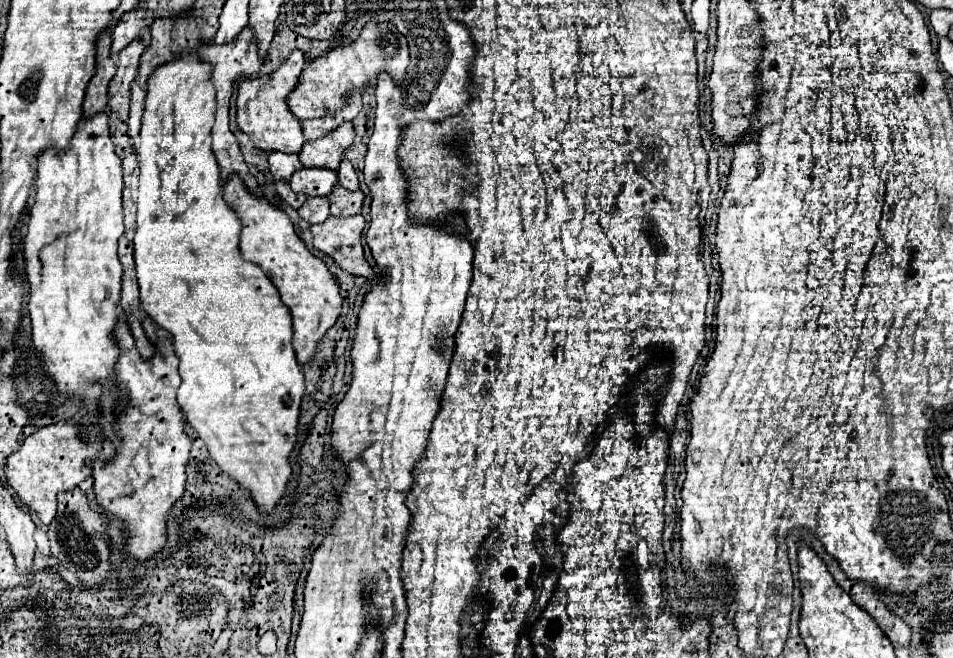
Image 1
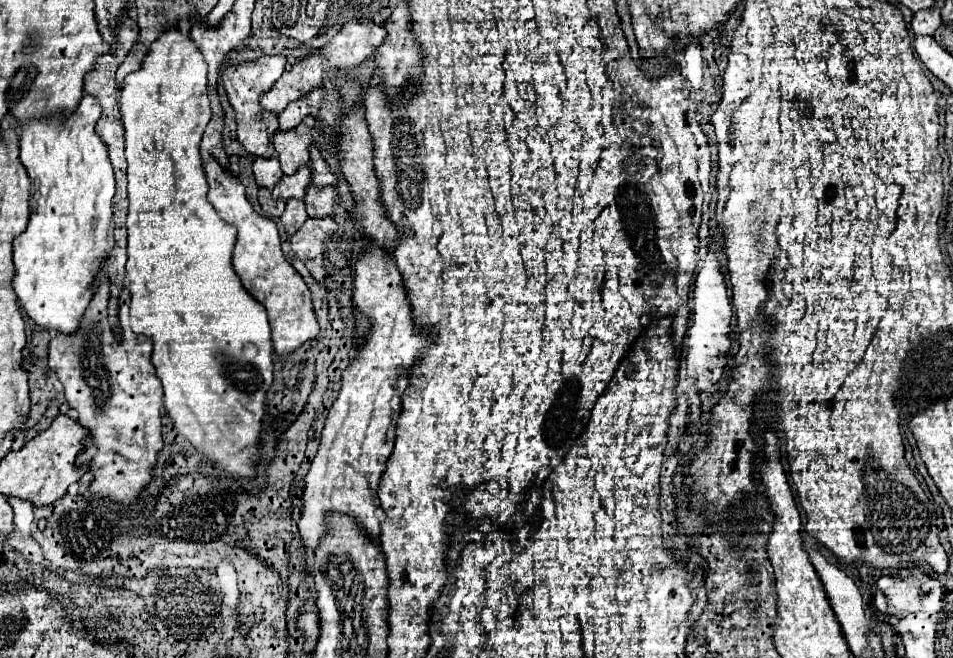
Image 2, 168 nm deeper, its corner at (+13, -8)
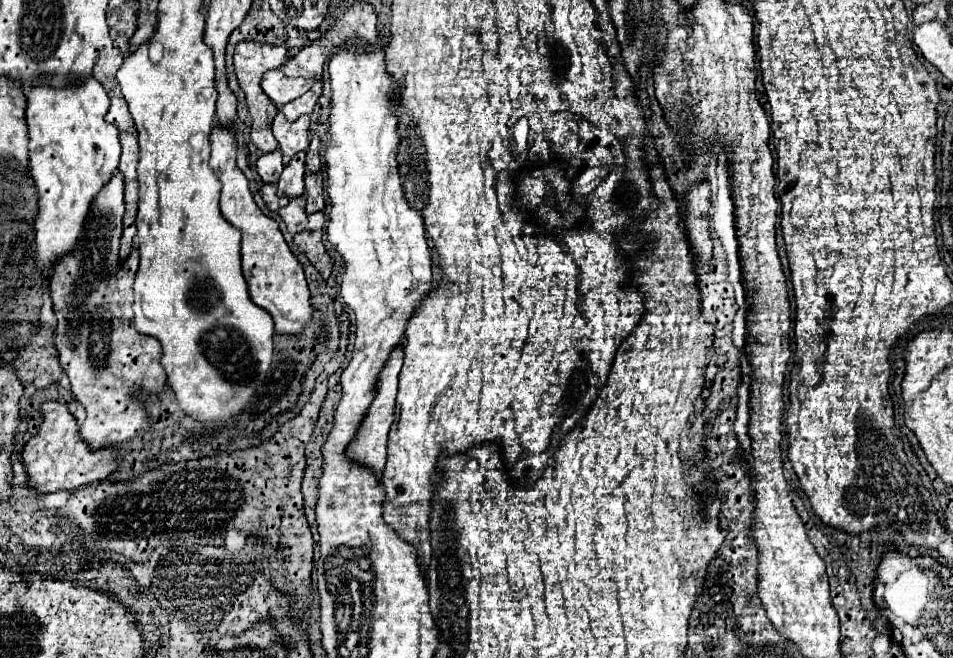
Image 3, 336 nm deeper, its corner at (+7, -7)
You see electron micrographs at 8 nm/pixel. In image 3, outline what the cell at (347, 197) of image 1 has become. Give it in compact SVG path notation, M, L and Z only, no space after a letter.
M315 174L305 176L305 198L307 198L307 214L319 212L325 208L325 190L323 190L323 178Z

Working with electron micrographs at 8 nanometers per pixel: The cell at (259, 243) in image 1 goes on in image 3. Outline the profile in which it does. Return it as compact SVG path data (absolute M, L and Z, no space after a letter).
M215 126L211 130L211 168L223 184L221 190L221 214L243 234L241 242L241 260L243 260L243 276L249 284L251 300L267 310L273 318L277 334L301 334L305 324L311 320L311 294L307 288L307 280L303 274L301 262L293 256L287 246L277 222L265 216L253 200L249 190L249 182L245 174L235 164L237 142L233 130L223 130L223 126Z

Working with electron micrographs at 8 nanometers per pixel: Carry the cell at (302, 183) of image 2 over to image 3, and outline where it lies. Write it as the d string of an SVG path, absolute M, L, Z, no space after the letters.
M295 154L289 166L281 172L281 178L277 182L277 188L279 188L277 194L287 198L301 196L305 192L303 176L305 176L305 154Z

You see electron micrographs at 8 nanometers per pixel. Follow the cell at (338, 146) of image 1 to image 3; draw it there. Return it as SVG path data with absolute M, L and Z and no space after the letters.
M279 112L273 118L271 130L279 142L281 152L283 152L285 166L291 162L291 158L297 152L307 150L307 146L309 146L309 116L301 116L295 122L287 122L287 118Z

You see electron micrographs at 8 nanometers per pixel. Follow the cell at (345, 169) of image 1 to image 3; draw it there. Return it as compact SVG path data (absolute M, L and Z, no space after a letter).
M317 134L311 136L311 144L309 144L309 150L307 150L307 168L311 172L319 172L323 162L321 162L321 154L319 154L319 148L321 148L321 140Z

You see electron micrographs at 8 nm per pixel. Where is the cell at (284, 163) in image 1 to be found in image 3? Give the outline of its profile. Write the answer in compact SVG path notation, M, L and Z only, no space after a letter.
M279 150L269 152L269 154L263 154L257 160L257 172L259 172L259 176L261 176L261 180L265 184L277 184L281 170L283 170L283 164L281 164Z

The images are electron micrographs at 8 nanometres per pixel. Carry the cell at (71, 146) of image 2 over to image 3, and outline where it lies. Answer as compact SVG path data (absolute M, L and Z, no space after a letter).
M93 76L87 78L83 86L65 86L63 90L51 90L51 86L33 86L27 94L25 118L29 126L29 168L39 190L39 216L35 220L35 262L43 272L51 270L55 260L69 254L77 244L95 194L109 182L119 166L119 130L115 124L105 122L109 104L109 94L103 90L101 82L95 82Z

